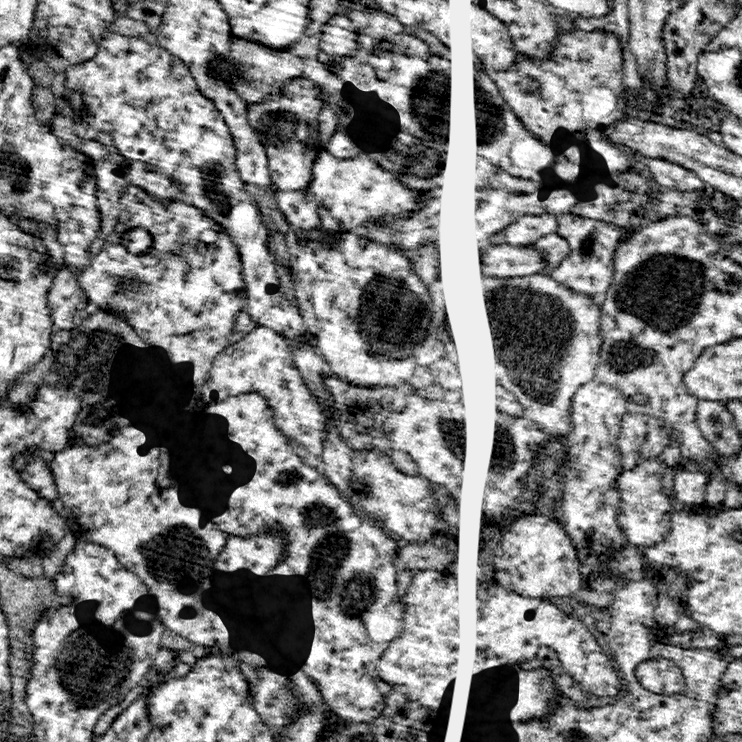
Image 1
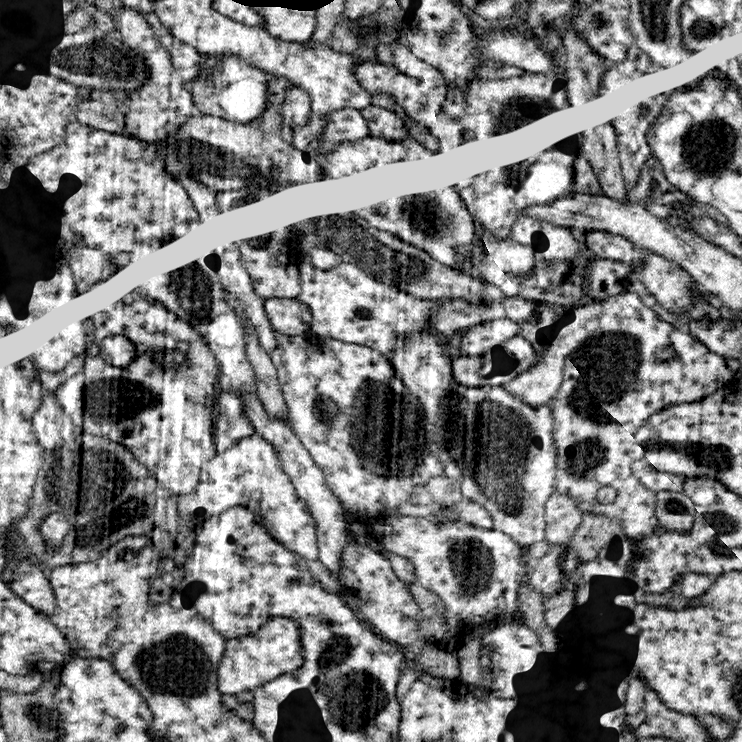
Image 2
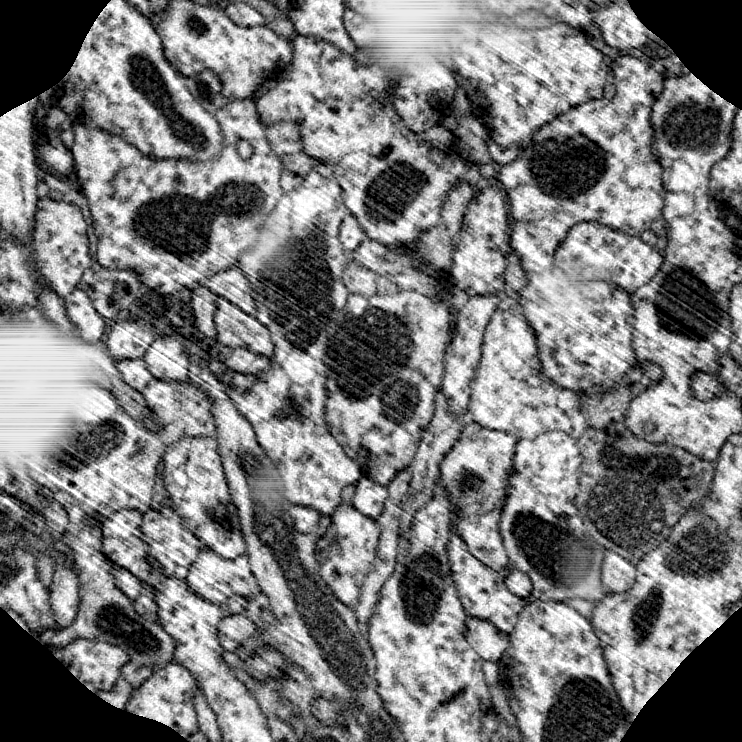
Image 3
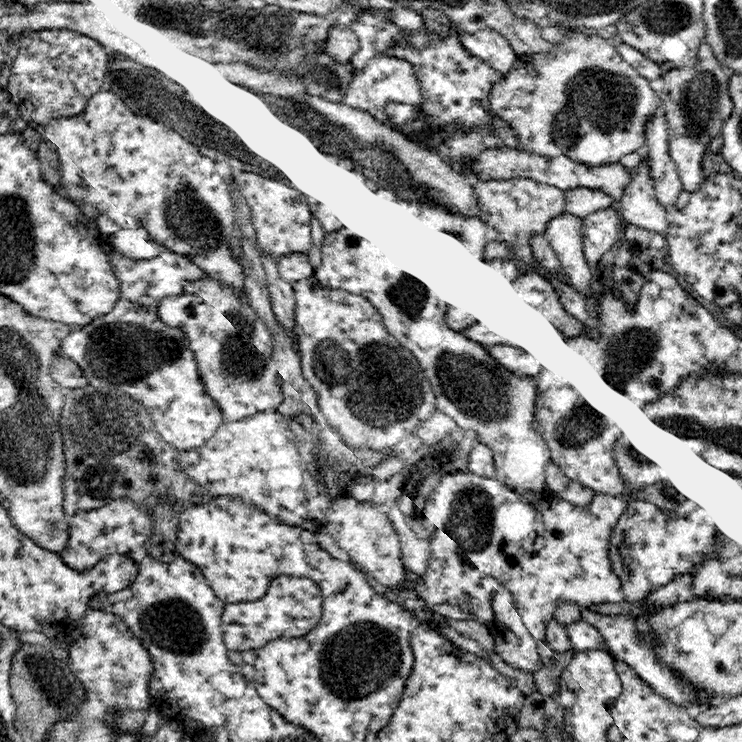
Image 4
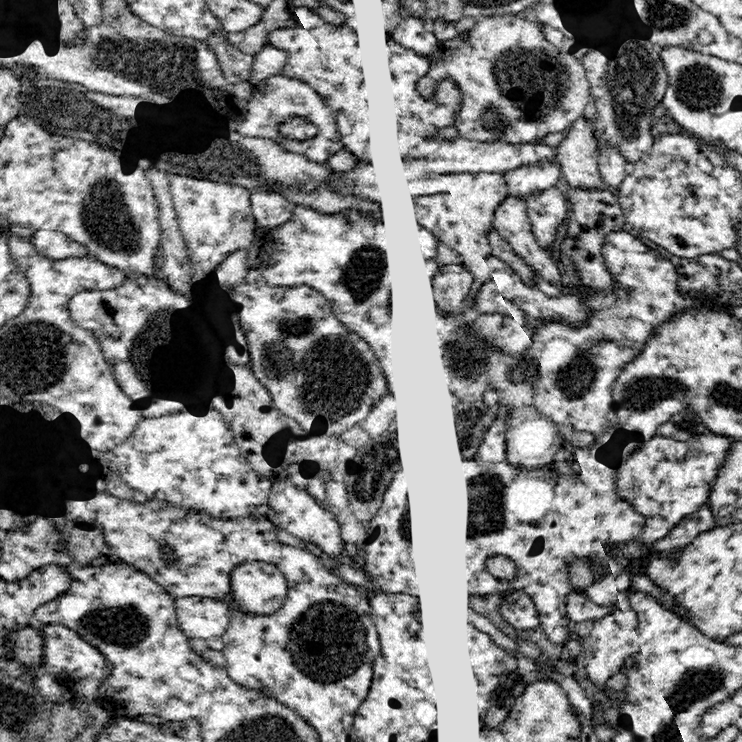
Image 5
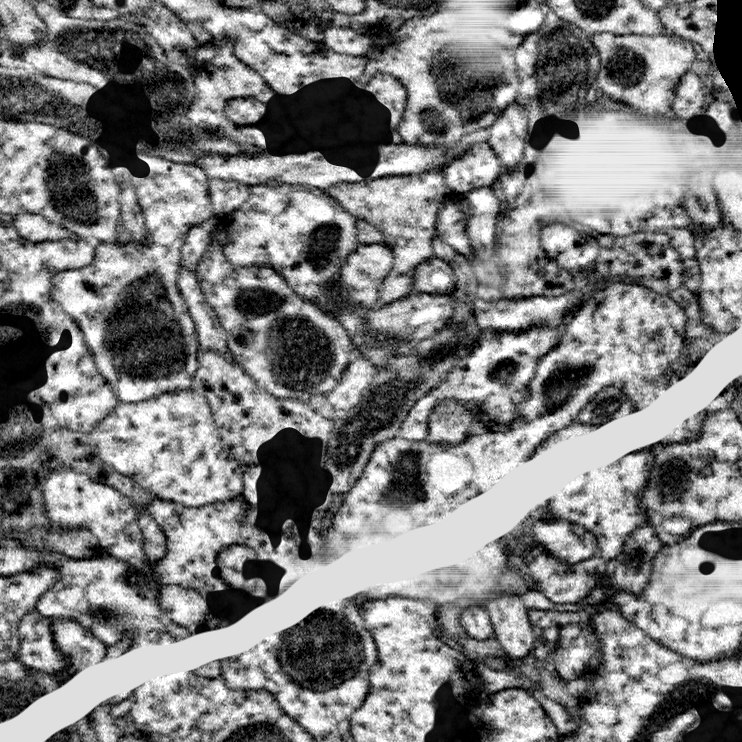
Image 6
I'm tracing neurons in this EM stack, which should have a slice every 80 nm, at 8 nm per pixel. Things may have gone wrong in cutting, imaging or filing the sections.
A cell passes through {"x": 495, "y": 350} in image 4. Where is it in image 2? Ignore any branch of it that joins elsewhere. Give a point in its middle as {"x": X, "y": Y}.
{"x": 539, "y": 387}

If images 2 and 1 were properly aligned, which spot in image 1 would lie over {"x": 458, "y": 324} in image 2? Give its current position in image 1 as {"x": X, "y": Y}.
{"x": 501, "y": 216}

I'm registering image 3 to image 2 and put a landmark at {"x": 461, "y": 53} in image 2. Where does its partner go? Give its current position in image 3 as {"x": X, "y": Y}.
{"x": 78, "y": 529}

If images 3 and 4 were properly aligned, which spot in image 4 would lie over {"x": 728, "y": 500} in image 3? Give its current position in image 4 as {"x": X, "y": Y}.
{"x": 28, "y": 493}

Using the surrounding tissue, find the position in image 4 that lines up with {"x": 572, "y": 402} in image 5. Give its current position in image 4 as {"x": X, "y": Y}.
{"x": 571, "y": 451}

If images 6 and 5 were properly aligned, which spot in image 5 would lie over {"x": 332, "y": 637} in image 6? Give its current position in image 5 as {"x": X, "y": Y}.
{"x": 342, "y": 629}

